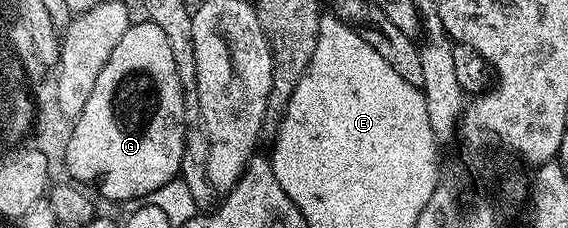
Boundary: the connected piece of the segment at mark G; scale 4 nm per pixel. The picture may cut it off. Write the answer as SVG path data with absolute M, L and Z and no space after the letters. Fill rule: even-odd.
M154 21L129 23L72 128L65 154L72 179L84 186L93 184L108 200L142 199L179 177L184 152L183 86L170 41Z

